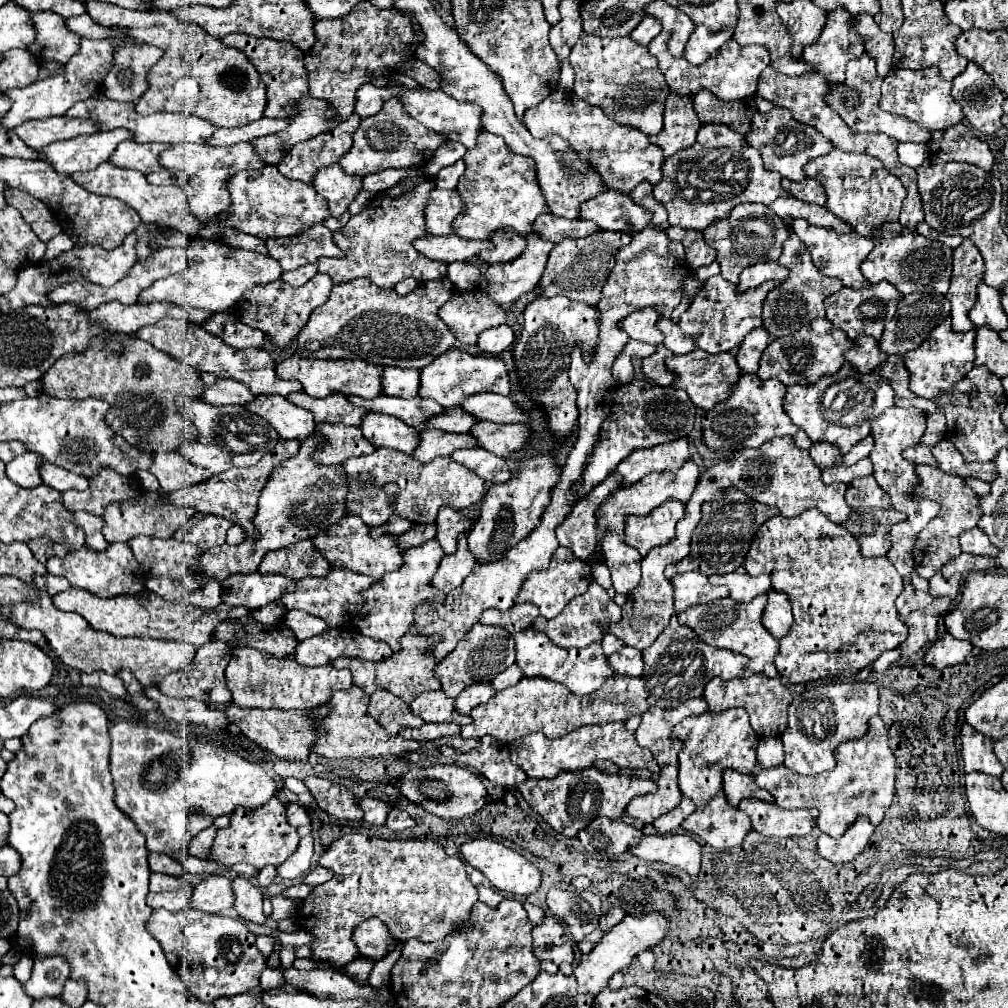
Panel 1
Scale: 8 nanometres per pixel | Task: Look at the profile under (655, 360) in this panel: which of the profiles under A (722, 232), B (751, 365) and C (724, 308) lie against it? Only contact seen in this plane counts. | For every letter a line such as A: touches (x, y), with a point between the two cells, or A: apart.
A: apart
B: apart
C: apart

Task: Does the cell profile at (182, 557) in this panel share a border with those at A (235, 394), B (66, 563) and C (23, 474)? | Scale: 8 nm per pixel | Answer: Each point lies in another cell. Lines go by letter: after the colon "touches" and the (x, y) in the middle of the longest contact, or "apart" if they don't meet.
A: apart
B: touches (137, 559)
C: apart

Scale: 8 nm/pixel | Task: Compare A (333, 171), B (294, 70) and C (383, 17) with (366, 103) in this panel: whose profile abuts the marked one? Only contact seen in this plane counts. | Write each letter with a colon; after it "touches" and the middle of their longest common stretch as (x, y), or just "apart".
A: apart
B: apart
C: touches (355, 94)

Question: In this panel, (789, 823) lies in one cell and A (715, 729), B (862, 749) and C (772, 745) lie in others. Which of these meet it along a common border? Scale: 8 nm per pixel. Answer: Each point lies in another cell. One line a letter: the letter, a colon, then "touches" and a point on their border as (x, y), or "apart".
A: touches (744, 813)
B: touches (797, 808)
C: apart

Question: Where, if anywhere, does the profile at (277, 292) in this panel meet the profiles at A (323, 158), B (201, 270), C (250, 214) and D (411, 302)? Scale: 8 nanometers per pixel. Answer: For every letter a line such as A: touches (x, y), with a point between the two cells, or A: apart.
A: apart
B: touches (253, 286)
C: apart
D: touches (312, 313)

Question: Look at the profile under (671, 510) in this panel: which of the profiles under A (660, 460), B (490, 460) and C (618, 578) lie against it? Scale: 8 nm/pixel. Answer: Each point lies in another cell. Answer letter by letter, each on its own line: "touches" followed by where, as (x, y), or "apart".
A: apart
B: apart
C: touches (631, 546)

